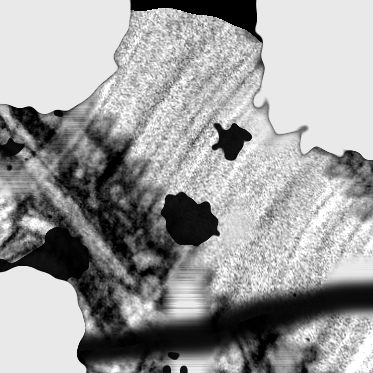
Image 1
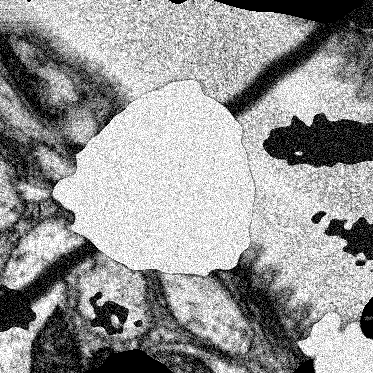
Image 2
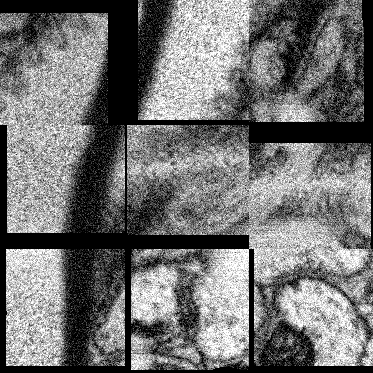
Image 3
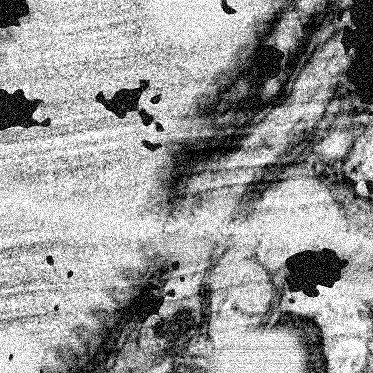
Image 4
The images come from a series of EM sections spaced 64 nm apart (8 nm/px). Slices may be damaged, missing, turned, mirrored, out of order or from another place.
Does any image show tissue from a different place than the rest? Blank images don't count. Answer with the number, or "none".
none

